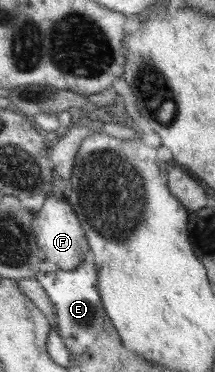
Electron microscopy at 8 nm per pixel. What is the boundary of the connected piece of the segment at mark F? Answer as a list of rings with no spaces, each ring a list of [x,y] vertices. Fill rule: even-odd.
[[[46,196],[44,206],[39,210],[32,212],[31,232],[36,237],[37,248],[43,258],[43,262],[50,268],[60,270],[76,269],[80,265],[87,253],[87,246],[84,232],[78,224],[76,214],[72,212],[72,206],[64,200],[56,200],[52,196]]]

